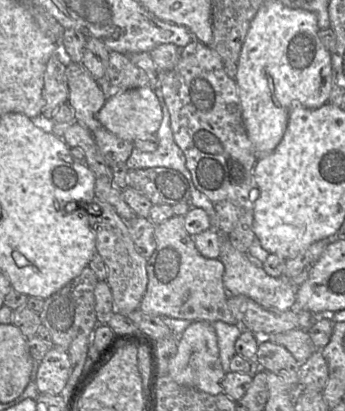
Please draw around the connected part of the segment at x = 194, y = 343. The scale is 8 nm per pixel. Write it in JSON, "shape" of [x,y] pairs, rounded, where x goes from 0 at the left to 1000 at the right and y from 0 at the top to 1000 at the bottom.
{"shape":[[[562,781],[525,813],[513,856],[493,876],[484,912],[519,937],[629,961],[646,956],[646,925],[655,908],[638,878],[629,815],[612,783]]]}

